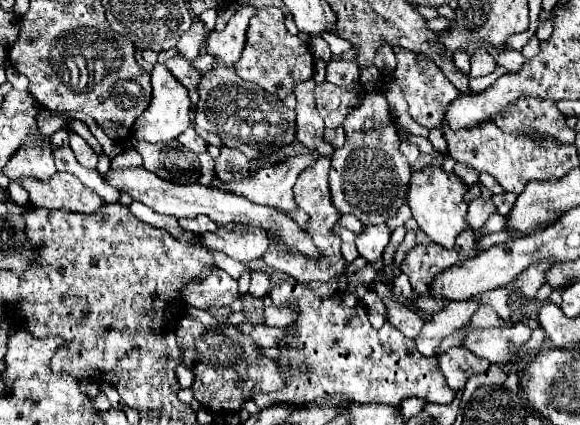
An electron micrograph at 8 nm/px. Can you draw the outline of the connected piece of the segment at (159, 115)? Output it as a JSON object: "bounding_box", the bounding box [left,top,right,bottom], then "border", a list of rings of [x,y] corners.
{"bounding_box":[133,63,191,143],"border":[[[157,63],[155,69],[151,71],[151,83],[153,83],[151,103],[149,103],[147,111],[133,123],[133,135],[137,139],[149,141],[149,143],[167,143],[167,141],[177,139],[189,127],[191,101],[189,101],[187,89],[181,83],[177,83],[177,79],[161,63]]]}

